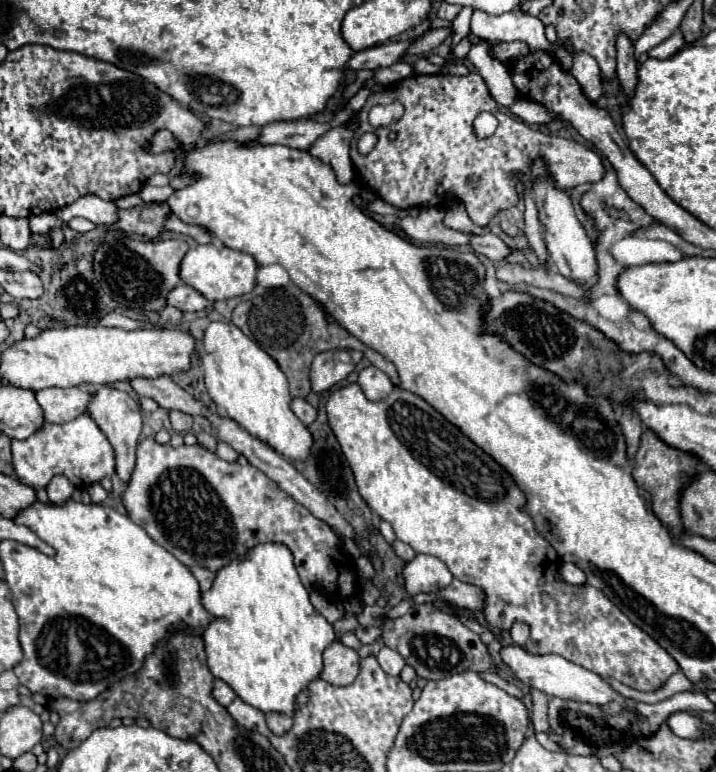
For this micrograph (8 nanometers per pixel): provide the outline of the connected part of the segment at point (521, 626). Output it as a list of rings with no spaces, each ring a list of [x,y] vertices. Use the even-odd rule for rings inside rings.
[[[515,622],[515,624],[513,624],[513,628],[511,628],[511,638],[513,638],[513,642],[515,642],[515,644],[523,646],[523,644],[525,644],[525,640],[529,638],[529,632],[531,632],[529,624],[525,624],[525,622]]]

